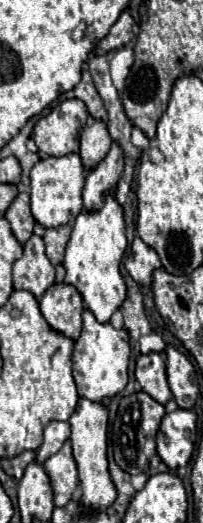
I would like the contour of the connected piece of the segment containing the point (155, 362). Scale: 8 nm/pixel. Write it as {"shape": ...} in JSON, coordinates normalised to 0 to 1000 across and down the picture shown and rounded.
{"shape":[[[773,673],[695,677],[675,685],[665,723],[695,734],[695,742],[783,772],[813,772],[823,765],[852,761],[823,734],[823,719],[813,719],[813,688],[793,685],[793,677]]]}

